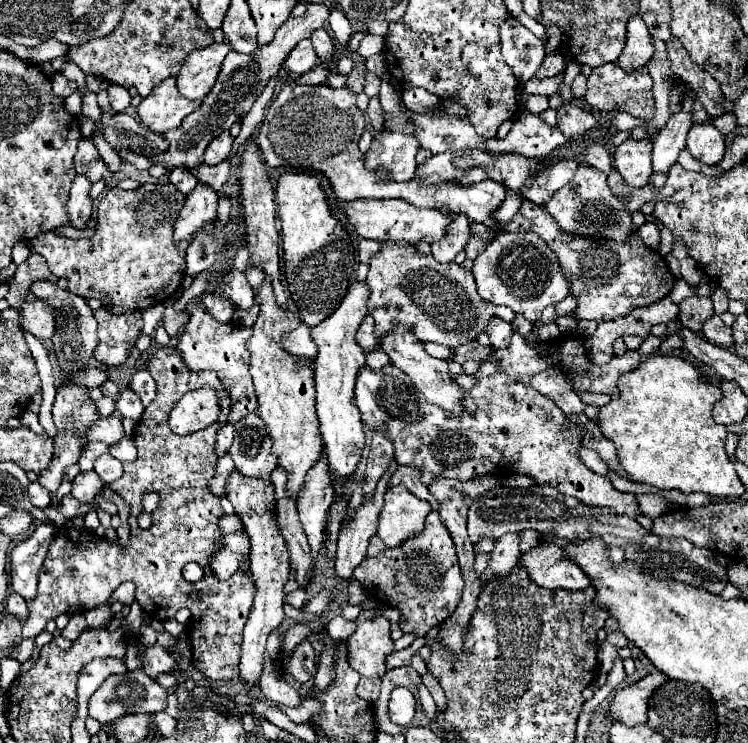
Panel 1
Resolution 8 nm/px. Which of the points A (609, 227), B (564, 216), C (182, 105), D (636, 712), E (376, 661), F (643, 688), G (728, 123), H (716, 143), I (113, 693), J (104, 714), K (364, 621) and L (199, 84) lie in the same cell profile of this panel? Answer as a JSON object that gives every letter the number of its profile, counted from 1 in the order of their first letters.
{"A":1,"B":1,"C":2,"D":3,"E":4,"F":3,"G":5,"H":6,"I":7,"J":7,"K":4,"L":8}

